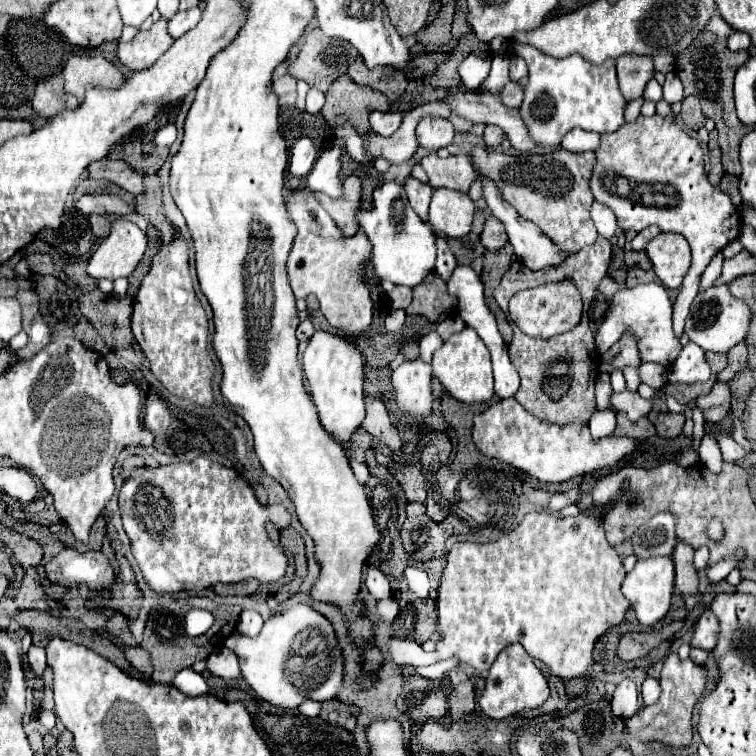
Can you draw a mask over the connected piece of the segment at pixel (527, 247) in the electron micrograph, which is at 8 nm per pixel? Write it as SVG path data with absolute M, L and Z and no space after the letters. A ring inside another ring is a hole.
M478 174L478 178L484 184L484 200L486 200L488 208L492 210L492 214L504 222L508 238L510 238L510 244L512 244L514 254L518 256L518 260L522 260L522 264L526 268L530 268L530 270L546 270L546 268L558 268L558 266L562 266L564 260L566 260L566 252L560 250L558 246L554 246L552 240L548 240L548 236L544 236L544 232L540 232L540 228L536 228L536 224L520 218L520 214L500 196L500 192L496 190L496 186L494 186L492 180L486 180L480 174Z

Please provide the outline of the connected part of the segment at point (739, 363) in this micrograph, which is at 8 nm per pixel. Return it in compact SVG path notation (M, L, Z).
M740 342L738 346L734 346L728 352L728 366L718 374L718 380L720 382L730 382L736 372L746 368L746 364L748 364L748 348L746 348L744 342Z

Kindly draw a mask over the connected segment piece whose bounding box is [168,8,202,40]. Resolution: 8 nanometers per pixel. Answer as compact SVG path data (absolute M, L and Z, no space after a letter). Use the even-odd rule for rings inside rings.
M192 8L188 12L178 12L170 22L168 22L168 34L176 40L180 36L184 36L190 28L196 26L196 22L200 20L200 8Z

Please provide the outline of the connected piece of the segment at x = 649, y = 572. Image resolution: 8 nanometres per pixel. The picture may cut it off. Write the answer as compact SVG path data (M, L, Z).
M658 556L638 560L634 570L628 572L622 582L622 594L630 600L642 626L654 626L668 612L672 590L674 590L674 564L670 558L658 558Z

